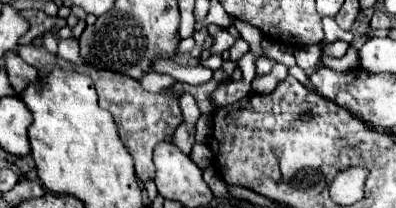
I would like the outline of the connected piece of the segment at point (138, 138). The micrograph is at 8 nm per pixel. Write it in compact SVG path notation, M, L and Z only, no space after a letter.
M62 61L64 67L74 67L76 71L88 75L98 91L98 101L102 109L108 109L114 117L114 123L118 127L118 135L124 143L124 147L128 149L128 153L134 159L134 167L136 167L136 177L140 181L148 181L154 179L154 163L152 163L152 151L156 147L156 143L166 141L174 135L176 127L182 123L184 115L180 109L180 97L172 91L160 91L160 93L148 93L144 91L136 79L120 75L116 71L108 71L108 69L100 69L94 65L70 65L66 61Z

